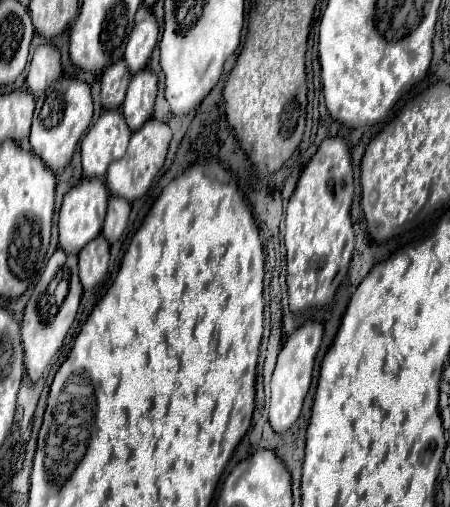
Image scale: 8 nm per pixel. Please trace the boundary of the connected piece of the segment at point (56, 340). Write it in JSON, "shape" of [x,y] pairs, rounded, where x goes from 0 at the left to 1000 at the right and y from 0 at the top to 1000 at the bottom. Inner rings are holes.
{"shape":[[[131,489],[131,493],[122,493],[122,501],[113,505],[113,513],[104,517],[104,529],[100,529],[100,536],[91,540],[87,556],[78,560],[73,580],[69,580],[69,588],[64,588],[60,604],[56,604],[56,615],[51,615],[47,671],[51,671],[51,690],[56,690],[56,730],[60,730],[60,738],[64,738],[64,746],[69,746],[69,753],[82,753],[82,750],[91,746],[96,730],[104,726],[104,718],[113,714],[113,706],[118,706],[118,702],[127,698],[127,690],[136,686],[140,667],[144,667],[149,651],[158,647],[158,639],[162,639],[162,631],[167,631],[167,619],[171,619],[171,607],[176,607],[176,580],[149,580],[144,596],[131,604],[131,611],[127,611],[127,619],[122,619],[118,627],[109,627],[109,631],[91,631],[91,627],[87,627],[82,596],[87,596],[87,588],[100,580],[100,572],[104,572],[109,556],[118,552],[122,536],[127,536],[140,521],[144,521],[144,497]]]}

